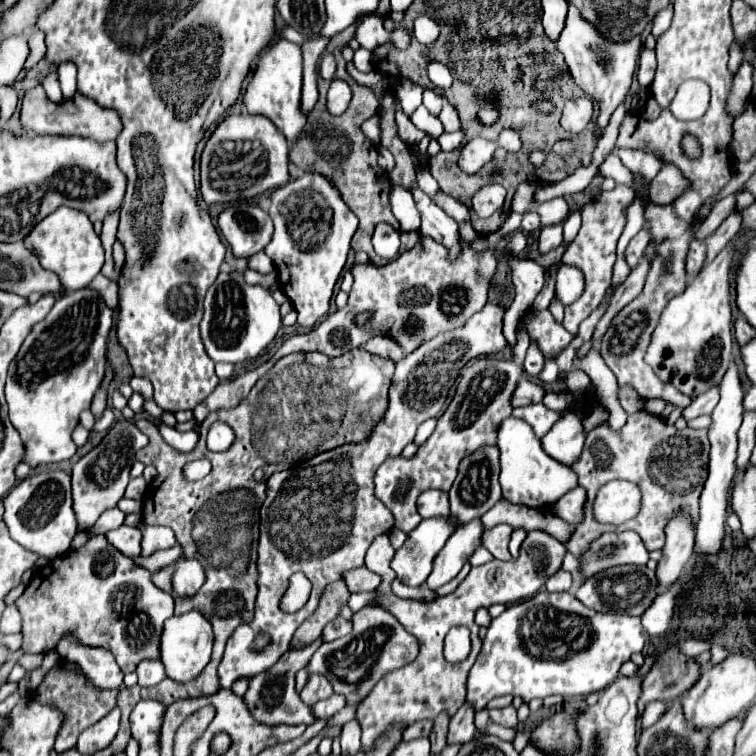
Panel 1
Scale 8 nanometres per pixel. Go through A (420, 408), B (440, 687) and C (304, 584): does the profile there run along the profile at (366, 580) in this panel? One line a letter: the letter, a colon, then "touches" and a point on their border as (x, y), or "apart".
A: touches (350, 569)
B: touches (375, 573)
C: apart

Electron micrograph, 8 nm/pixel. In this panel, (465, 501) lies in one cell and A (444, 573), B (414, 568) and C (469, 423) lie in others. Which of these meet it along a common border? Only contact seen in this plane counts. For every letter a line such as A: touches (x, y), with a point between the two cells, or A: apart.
A: touches (467, 522)
B: touches (451, 522)
C: touches (465, 457)

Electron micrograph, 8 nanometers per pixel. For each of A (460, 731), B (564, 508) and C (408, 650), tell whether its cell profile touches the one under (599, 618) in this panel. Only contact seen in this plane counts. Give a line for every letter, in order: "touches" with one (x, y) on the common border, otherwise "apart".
A: touches (472, 706)
B: apart
C: apart

